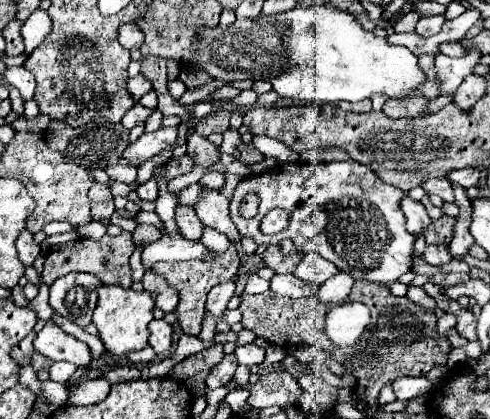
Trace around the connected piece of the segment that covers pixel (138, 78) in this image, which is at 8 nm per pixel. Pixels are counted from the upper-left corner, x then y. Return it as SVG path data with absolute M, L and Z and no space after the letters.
M135 75L133 79L129 79L129 85L127 85L127 89L129 89L129 93L133 95L133 99L135 101L139 101L147 91L151 91L153 89L153 85L151 85L151 81L147 81L147 77L145 75Z

